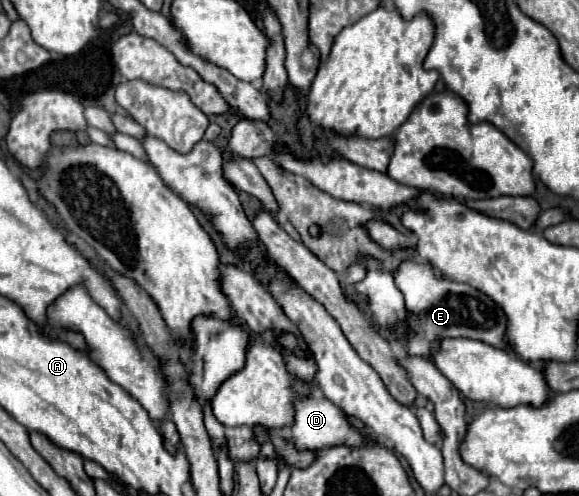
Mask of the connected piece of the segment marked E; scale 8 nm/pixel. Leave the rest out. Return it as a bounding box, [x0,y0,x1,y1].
[395,261,509,357]

